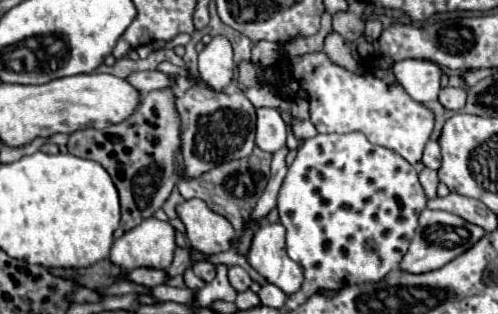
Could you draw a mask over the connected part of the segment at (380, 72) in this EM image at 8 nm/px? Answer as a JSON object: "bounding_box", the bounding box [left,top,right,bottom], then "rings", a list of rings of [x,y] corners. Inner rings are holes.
{"bounding_box":[272,50,434,164],"rings":[[[324,50],[278,60],[272,70],[276,80],[272,86],[280,96],[290,100],[308,100],[310,122],[318,132],[362,132],[372,144],[390,146],[396,154],[416,164],[422,158],[424,144],[434,130],[434,114],[422,102],[416,102],[394,78],[392,68],[380,68],[374,60],[360,64],[362,74],[350,72],[334,64]]]}

